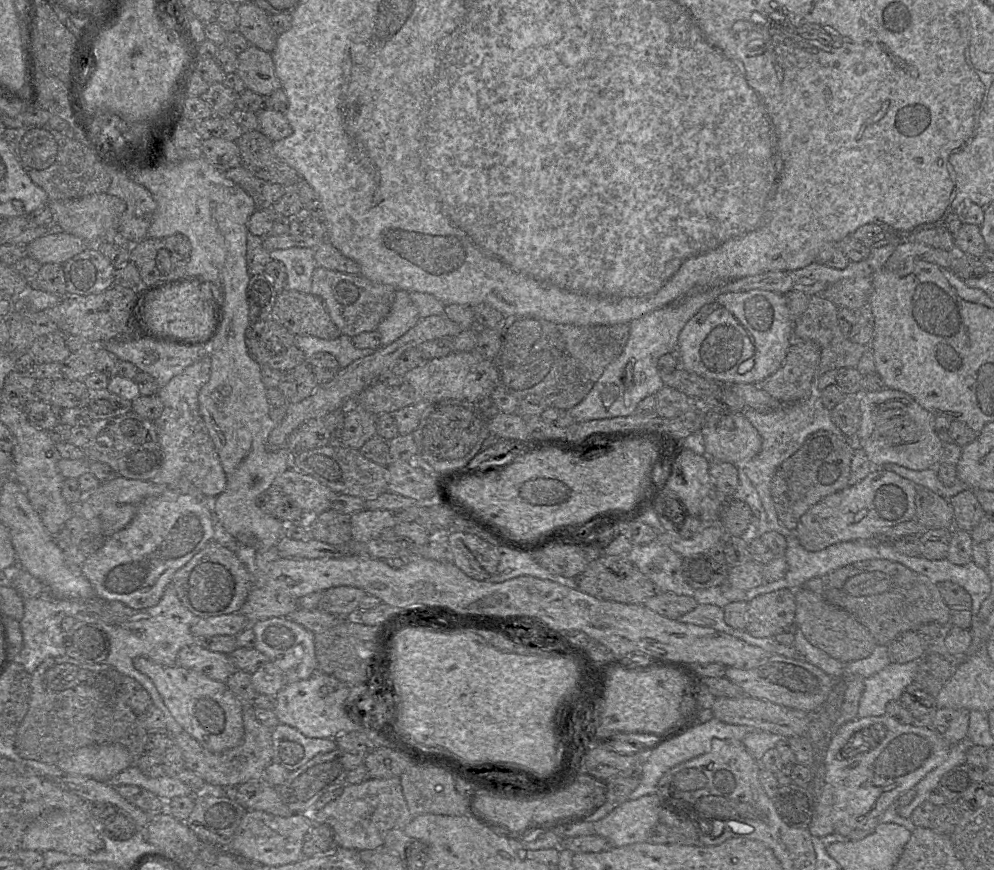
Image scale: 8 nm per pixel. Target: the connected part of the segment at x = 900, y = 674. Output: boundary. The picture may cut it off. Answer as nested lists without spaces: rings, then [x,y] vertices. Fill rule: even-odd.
[[[919,661],[890,663],[864,679],[858,718],[883,716],[889,702],[899,701],[905,688],[914,682]]]

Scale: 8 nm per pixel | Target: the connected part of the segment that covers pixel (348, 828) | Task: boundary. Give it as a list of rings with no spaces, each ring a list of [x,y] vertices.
[[[400,777],[368,778],[360,784],[345,784],[339,797],[329,802],[322,809],[312,811],[311,815],[315,822],[327,824],[331,827],[338,847],[357,851],[384,848],[386,833],[392,829],[404,829],[414,818],[403,796]]]

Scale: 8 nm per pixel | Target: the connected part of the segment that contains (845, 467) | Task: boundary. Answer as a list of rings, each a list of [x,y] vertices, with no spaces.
[[[817,431],[781,464],[771,483],[771,496],[779,521],[784,527],[795,531],[800,517],[812,506],[849,486],[855,448],[856,445],[850,439],[839,439],[831,432]]]

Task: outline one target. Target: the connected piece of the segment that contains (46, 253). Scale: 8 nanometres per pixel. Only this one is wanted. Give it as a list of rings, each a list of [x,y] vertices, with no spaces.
[[[47,233],[27,244],[27,256],[41,265],[48,263],[64,264],[73,256],[86,250],[91,245],[86,240],[69,234]]]

